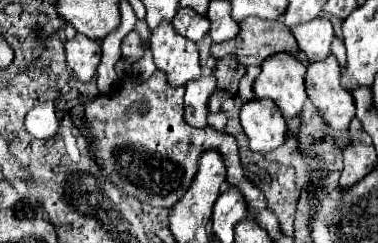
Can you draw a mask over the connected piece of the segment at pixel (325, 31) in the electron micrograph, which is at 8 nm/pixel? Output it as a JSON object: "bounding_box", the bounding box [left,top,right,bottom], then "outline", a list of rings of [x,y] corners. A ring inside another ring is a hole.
{"bounding_box":[291,17,335,61],"outline":[[[319,17],[313,23],[305,23],[291,29],[297,39],[299,49],[309,57],[309,61],[321,61],[331,55],[331,43],[335,39],[335,31],[329,19]]]}

